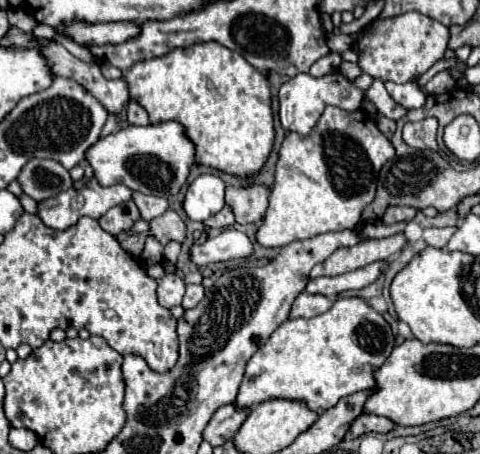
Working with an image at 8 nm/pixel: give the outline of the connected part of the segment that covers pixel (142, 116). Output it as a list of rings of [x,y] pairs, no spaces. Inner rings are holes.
[[[130,101],[126,105],[126,115],[128,115],[128,123],[130,125],[150,125],[150,119],[148,119],[148,113],[134,101]]]

